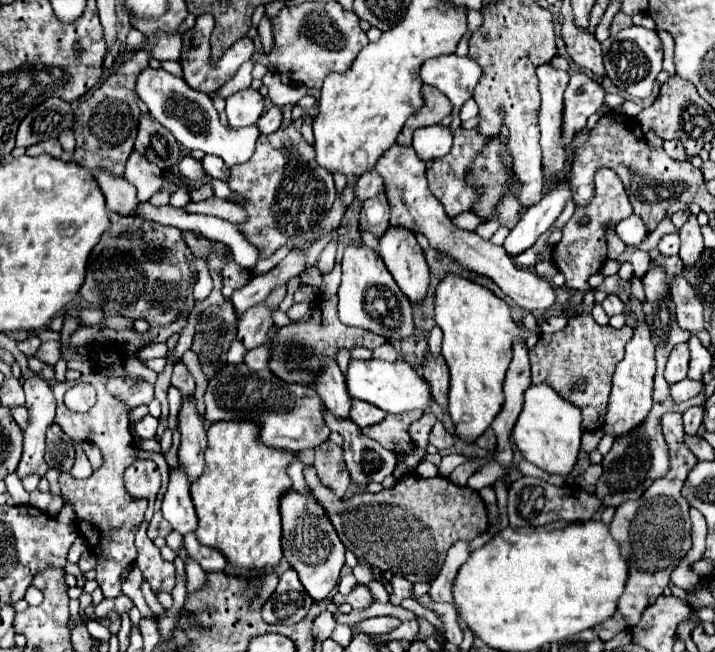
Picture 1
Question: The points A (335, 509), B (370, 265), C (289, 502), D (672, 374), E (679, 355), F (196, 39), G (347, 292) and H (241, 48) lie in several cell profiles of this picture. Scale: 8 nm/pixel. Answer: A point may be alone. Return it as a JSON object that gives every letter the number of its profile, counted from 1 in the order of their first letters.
{"A":1,"B":2,"C":3,"D":4,"E":4,"F":5,"G":2,"H":5}

